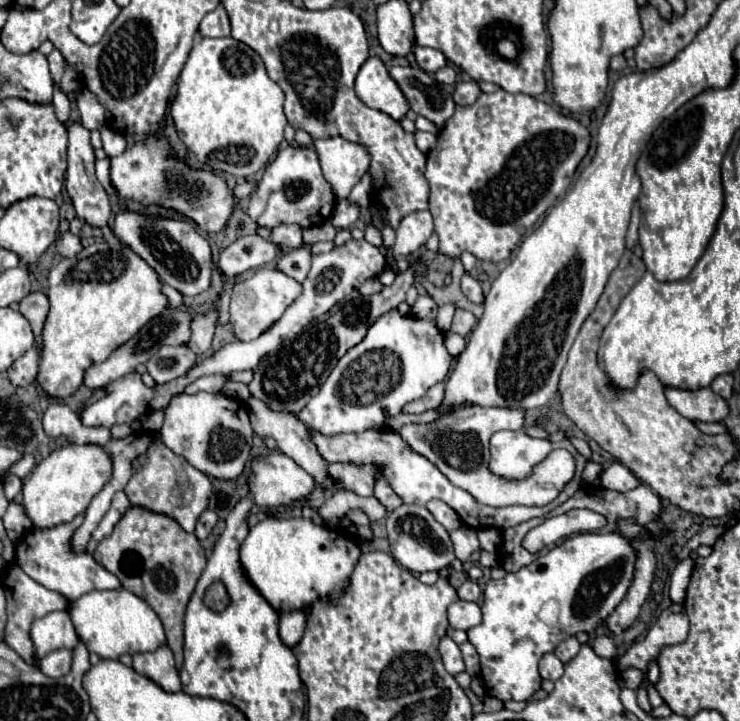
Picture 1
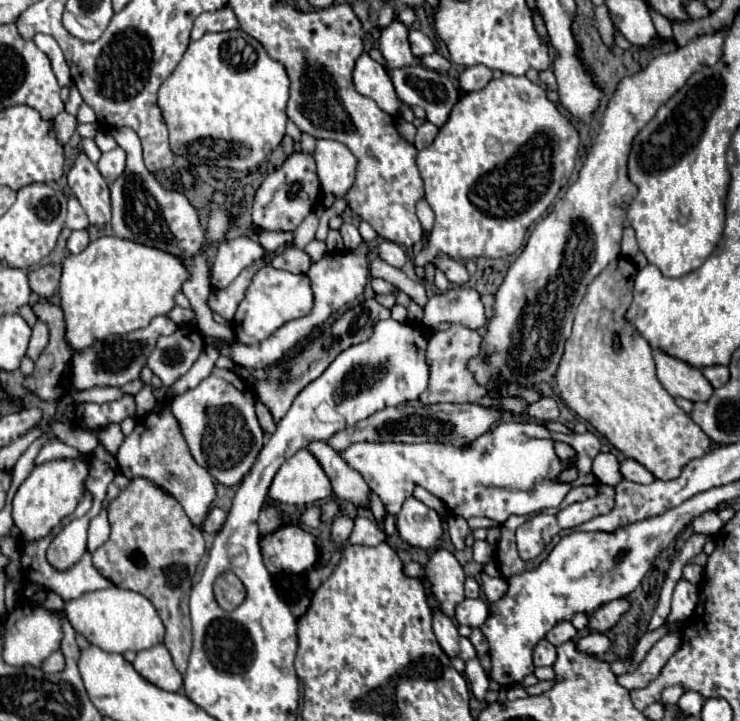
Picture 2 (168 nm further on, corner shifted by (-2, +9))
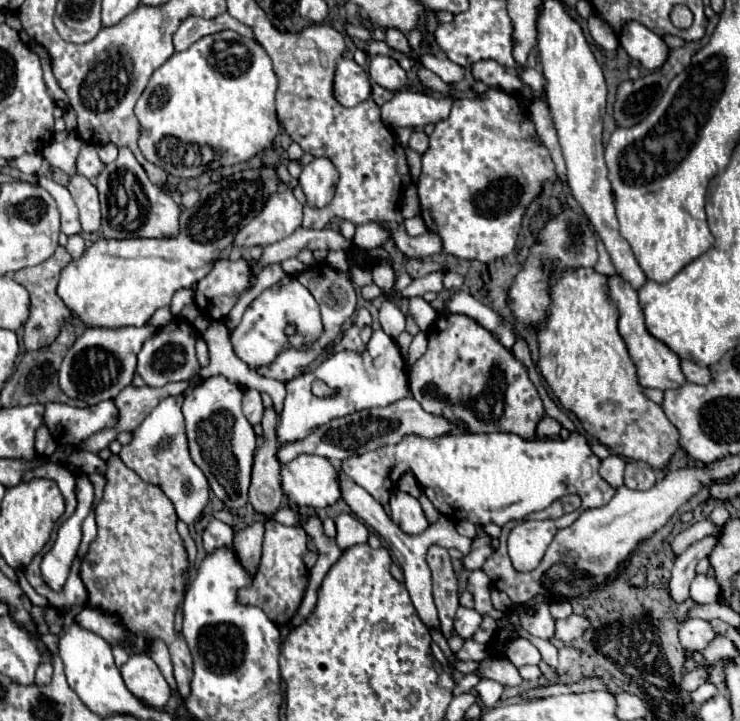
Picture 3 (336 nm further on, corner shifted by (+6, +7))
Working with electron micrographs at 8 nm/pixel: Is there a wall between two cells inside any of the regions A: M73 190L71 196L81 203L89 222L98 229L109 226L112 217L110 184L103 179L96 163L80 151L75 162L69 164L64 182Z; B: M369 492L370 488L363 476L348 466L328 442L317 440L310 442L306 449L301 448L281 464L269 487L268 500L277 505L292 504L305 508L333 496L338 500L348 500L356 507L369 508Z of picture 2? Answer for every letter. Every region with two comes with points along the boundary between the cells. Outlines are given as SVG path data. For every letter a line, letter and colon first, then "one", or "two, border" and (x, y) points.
A: one
B: two, border (306, 448), (328, 478), (333, 495)

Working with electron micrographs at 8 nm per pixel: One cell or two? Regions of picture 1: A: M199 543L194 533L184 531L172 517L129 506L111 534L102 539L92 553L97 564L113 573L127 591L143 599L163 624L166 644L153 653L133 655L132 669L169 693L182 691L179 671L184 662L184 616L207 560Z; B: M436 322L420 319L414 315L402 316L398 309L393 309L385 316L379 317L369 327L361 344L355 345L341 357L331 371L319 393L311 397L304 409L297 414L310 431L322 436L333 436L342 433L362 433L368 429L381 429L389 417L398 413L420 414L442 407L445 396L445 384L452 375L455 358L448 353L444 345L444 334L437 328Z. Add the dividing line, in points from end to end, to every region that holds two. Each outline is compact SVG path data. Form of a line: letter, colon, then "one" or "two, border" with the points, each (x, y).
A: two, border (166, 643), (166, 646), (172, 653), (175, 667), (178, 671)
B: two, border (451, 370), (435, 382), (422, 396), (409, 402), (402, 411)

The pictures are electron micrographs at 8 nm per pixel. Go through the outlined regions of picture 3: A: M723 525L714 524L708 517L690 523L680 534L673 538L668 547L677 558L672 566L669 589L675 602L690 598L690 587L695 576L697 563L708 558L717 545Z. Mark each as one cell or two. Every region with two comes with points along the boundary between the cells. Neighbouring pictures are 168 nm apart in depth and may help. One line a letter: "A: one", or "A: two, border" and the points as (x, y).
A: two, border (717, 537), (702, 537), (691, 543), (677, 556)

